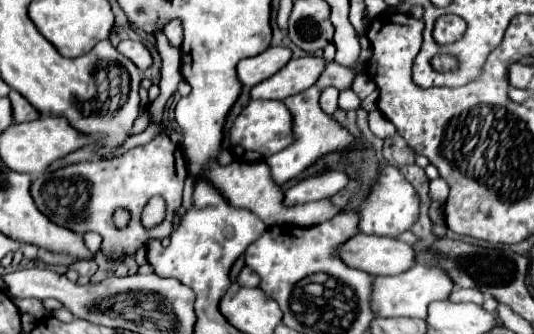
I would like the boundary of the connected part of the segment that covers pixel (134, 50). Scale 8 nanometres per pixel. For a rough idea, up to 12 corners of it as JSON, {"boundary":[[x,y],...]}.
{"boundary":[[121,41],[117,51],[141,71],[153,65],[149,49],[139,41]]}

